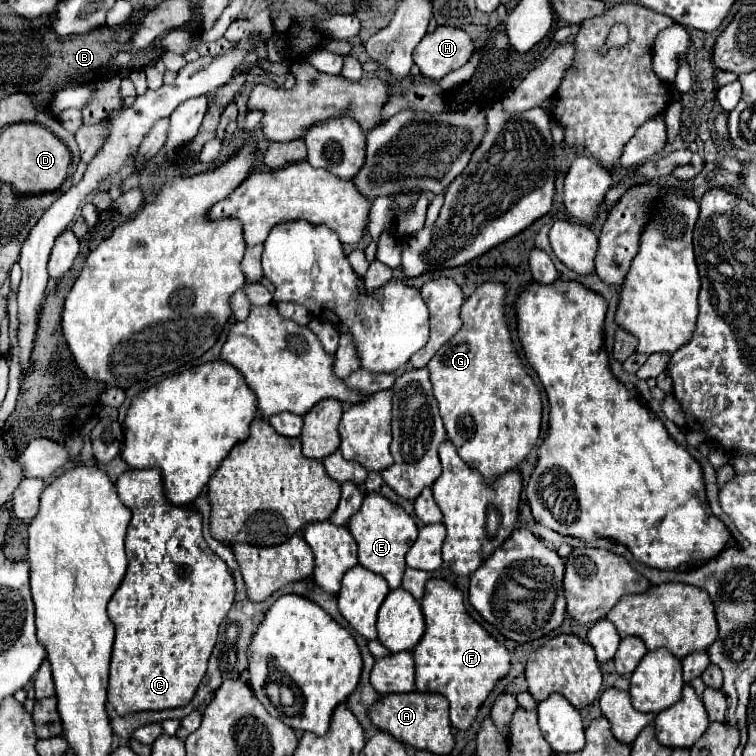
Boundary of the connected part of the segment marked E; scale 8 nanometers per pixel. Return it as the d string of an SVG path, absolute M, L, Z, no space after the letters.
M366 494L362 508L352 516L352 520L348 522L348 528L358 542L360 566L370 568L372 572L384 576L390 590L398 588L402 584L402 576L406 570L404 556L410 544L414 544L418 536L418 526L412 520L412 516L408 516L398 504L390 502L380 494Z

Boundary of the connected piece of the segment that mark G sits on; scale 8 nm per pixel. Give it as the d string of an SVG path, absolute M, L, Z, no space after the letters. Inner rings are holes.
M488 280L482 286L474 290L474 294L462 304L460 318L462 326L448 344L444 344L436 356L428 362L430 380L434 386L434 398L438 400L442 420L446 422L446 434L448 440L458 448L458 454L462 460L478 470L488 482L496 476L518 468L518 464L526 458L526 454L534 448L538 434L540 434L540 422L542 422L542 400L540 390L534 384L534 380L528 376L508 330L508 320L504 312L506 288L504 284L496 280Z

